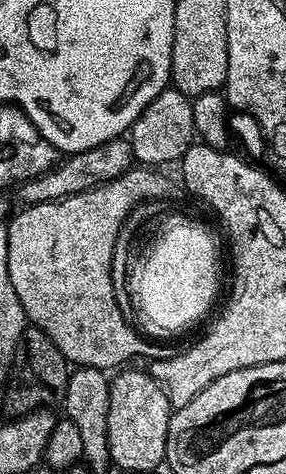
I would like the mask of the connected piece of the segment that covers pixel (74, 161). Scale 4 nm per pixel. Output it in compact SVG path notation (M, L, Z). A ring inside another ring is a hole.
M119 137L112 141L104 141L104 145L96 145L94 149L84 149L75 155L66 155L61 161L54 164L51 171L37 175L35 179L28 179L17 188L23 204L51 203L57 199L66 199L81 191L98 187L102 183L120 177L124 172L135 166L134 150L129 138Z

